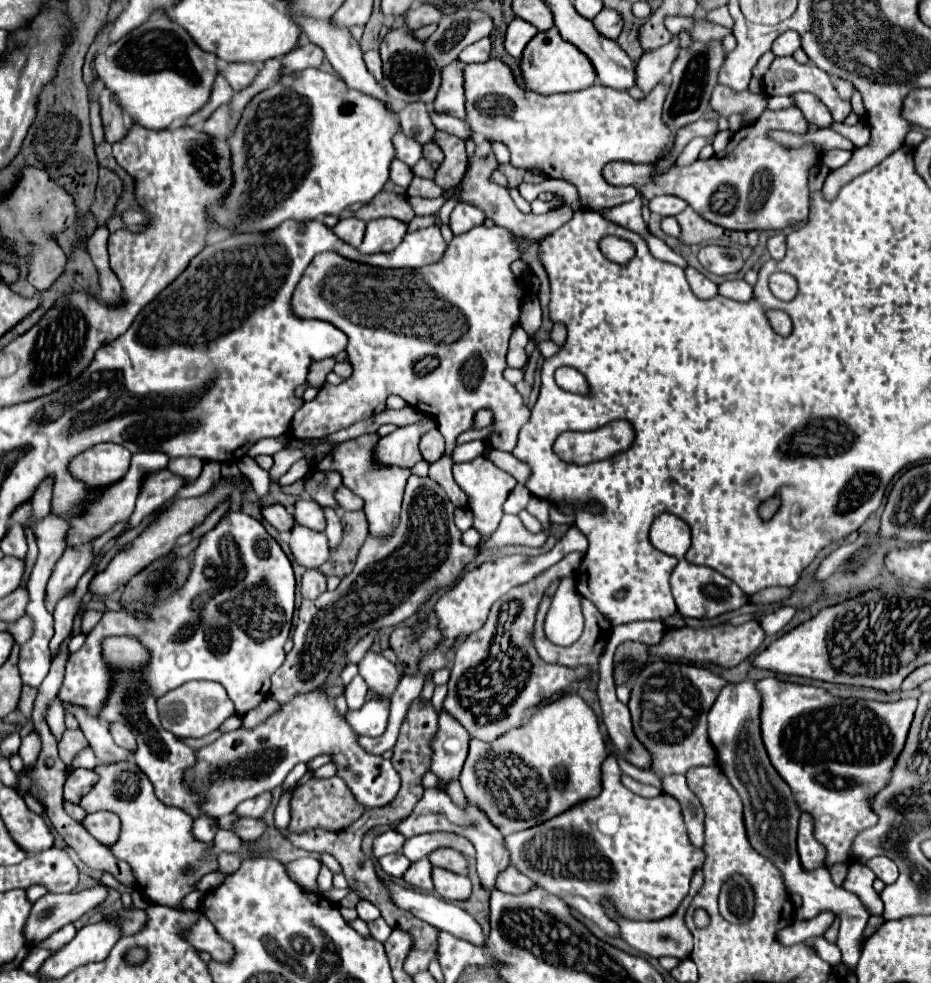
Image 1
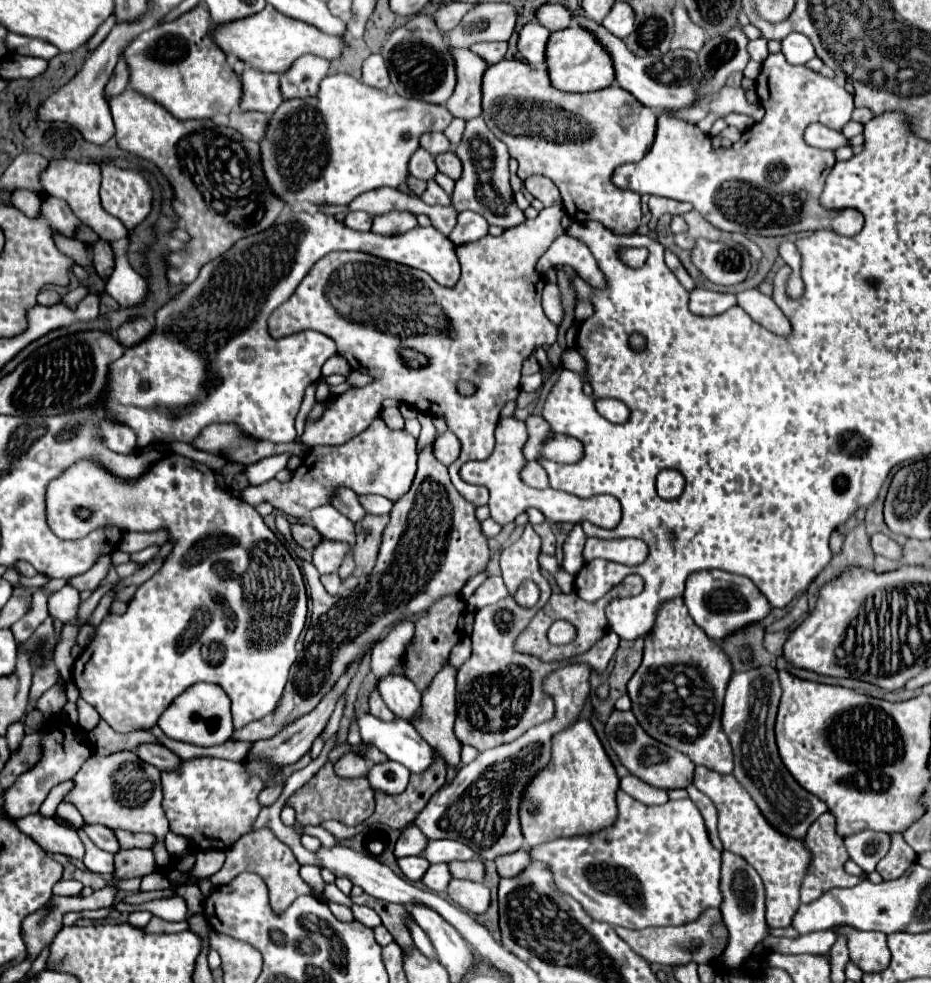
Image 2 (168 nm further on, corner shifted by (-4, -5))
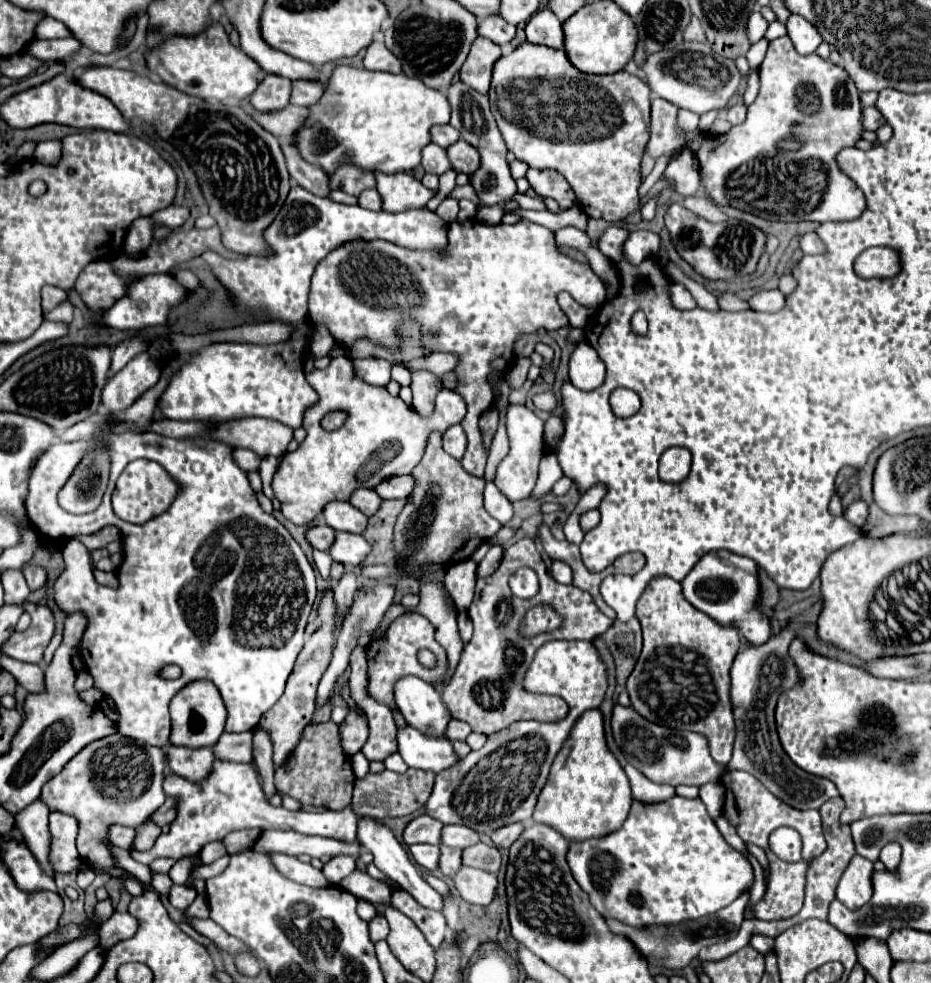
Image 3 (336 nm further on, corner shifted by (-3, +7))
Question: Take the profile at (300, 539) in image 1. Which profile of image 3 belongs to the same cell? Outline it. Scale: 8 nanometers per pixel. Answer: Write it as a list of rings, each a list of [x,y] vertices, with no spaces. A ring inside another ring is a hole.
[[[335,533],[335,541],[329,547],[329,555],[333,561],[343,563],[343,565],[353,565],[357,567],[369,553],[369,543],[361,535],[353,533]]]

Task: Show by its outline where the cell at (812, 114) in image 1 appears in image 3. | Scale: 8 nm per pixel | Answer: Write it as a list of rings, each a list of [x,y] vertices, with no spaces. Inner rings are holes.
[[[865,107],[863,109],[863,119],[861,119],[863,127],[869,129],[869,131],[875,131],[879,129],[881,125],[885,125],[885,119],[881,117],[881,113],[875,109],[875,107]]]

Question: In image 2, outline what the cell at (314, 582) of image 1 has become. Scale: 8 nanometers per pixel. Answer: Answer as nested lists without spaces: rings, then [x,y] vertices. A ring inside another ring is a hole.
[[[334,573],[334,575],[322,575],[320,577],[322,579],[322,583],[324,583],[324,587],[326,587],[326,591],[330,593],[330,595],[336,595],[338,593],[338,589],[340,589],[340,577]]]

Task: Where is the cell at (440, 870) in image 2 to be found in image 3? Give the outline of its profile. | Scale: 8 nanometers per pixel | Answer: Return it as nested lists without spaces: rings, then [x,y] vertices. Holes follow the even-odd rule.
[[[443,845],[439,857],[439,871],[447,877],[453,877],[459,867],[461,867],[461,849],[451,849]]]

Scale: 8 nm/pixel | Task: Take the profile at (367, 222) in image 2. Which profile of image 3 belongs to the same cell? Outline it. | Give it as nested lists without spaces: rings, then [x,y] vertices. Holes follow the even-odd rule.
[[[367,189],[365,193],[361,193],[359,195],[359,207],[379,211],[381,209],[381,197],[379,197],[377,189]]]

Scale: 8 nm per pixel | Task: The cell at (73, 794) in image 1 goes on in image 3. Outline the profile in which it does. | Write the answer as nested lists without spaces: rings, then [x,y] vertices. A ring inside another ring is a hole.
[[[53,811],[49,815],[49,831],[51,831],[51,865],[53,871],[69,873],[73,869],[79,869],[83,863],[79,859],[75,839],[77,839],[77,819],[73,815]]]

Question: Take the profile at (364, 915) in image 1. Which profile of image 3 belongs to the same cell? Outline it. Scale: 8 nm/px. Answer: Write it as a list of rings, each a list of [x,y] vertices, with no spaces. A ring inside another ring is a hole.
[[[359,901],[359,903],[357,903],[357,915],[359,915],[361,919],[365,919],[365,921],[371,921],[371,919],[377,915],[377,909],[375,909],[375,905],[369,903],[369,901]]]

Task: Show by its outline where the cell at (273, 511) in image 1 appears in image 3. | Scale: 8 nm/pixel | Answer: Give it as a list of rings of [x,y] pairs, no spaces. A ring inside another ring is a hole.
[[[313,525],[307,529],[305,533],[307,541],[315,547],[315,549],[321,549],[321,551],[327,551],[329,545],[333,543],[333,537],[335,537],[335,531],[327,525]]]

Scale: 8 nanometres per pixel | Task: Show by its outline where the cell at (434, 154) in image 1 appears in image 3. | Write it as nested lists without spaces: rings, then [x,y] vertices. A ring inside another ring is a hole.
[[[457,141],[453,147],[447,149],[447,157],[453,165],[453,171],[457,173],[473,173],[473,169],[477,169],[477,149],[473,149],[469,143],[465,141]]]

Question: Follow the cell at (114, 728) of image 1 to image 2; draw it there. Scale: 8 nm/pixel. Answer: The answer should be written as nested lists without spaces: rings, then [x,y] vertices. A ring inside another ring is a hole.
[[[146,743],[146,745],[140,745],[136,749],[138,757],[150,765],[154,765],[156,769],[160,771],[172,771],[180,765],[180,757],[176,753],[172,753],[170,749],[158,745],[158,743]]]

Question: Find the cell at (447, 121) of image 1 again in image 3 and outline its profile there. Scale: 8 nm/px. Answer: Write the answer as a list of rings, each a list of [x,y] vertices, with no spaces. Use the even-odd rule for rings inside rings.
[[[339,65],[333,69],[323,97],[319,99],[319,103],[307,109],[309,117],[295,135],[295,147],[307,163],[319,165],[325,173],[335,173],[343,165],[355,165],[361,171],[389,175],[397,171],[411,171],[413,167],[417,167],[421,161],[421,149],[431,141],[429,129],[437,123],[449,123],[451,113],[447,97],[441,91],[425,87],[423,81],[417,81],[415,77],[405,77],[403,73],[393,75],[383,71],[355,69],[349,65]],[[361,113],[365,113],[367,119],[355,121]]]

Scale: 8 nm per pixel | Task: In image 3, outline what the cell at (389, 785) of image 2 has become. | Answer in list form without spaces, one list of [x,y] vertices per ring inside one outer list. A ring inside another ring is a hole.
[[[393,753],[393,755],[389,755],[385,761],[385,769],[389,769],[389,771],[395,771],[395,773],[405,773],[409,767],[407,767],[407,763],[403,761],[403,757],[399,755],[399,753]]]

